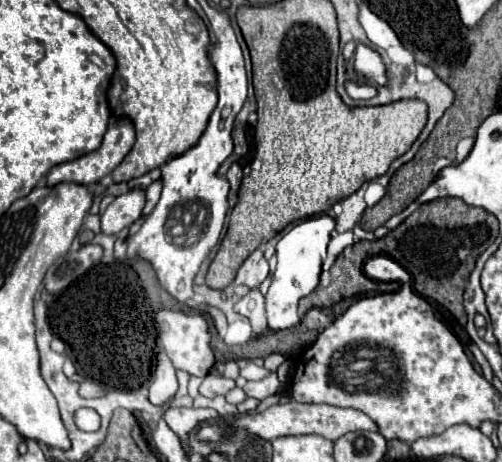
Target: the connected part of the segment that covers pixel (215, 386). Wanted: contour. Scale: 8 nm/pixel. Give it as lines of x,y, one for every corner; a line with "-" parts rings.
207,375
199,387
199,393
205,397
215,397
215,395
227,395
227,391
231,391
235,387
235,381
225,379
225,377
217,377
217,375

